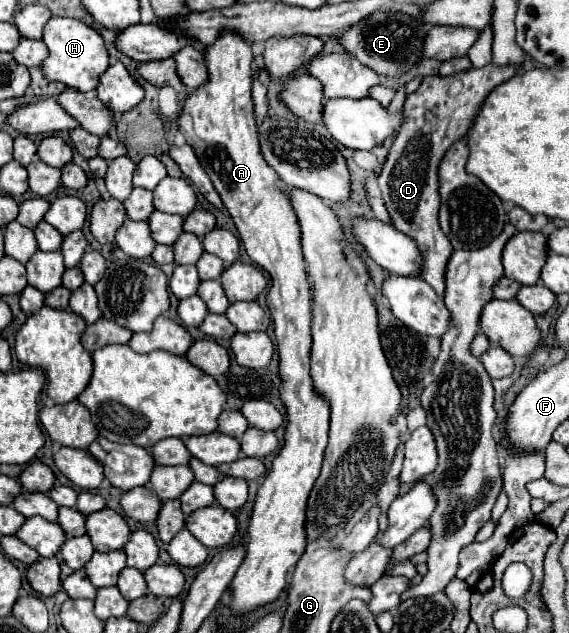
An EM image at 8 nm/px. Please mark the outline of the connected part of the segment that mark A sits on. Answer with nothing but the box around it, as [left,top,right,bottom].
[179,33,331,613]

